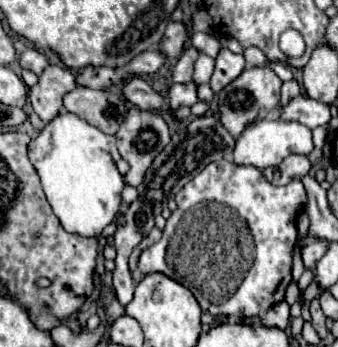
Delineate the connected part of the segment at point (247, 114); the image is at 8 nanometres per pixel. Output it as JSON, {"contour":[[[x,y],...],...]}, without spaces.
{"contour":[[[246,67],[238,79],[234,79],[216,95],[216,107],[226,131],[232,133],[232,137],[238,137],[244,131],[246,123],[268,117],[268,113],[276,109],[280,103],[280,87],[280,77],[268,67]]]}

